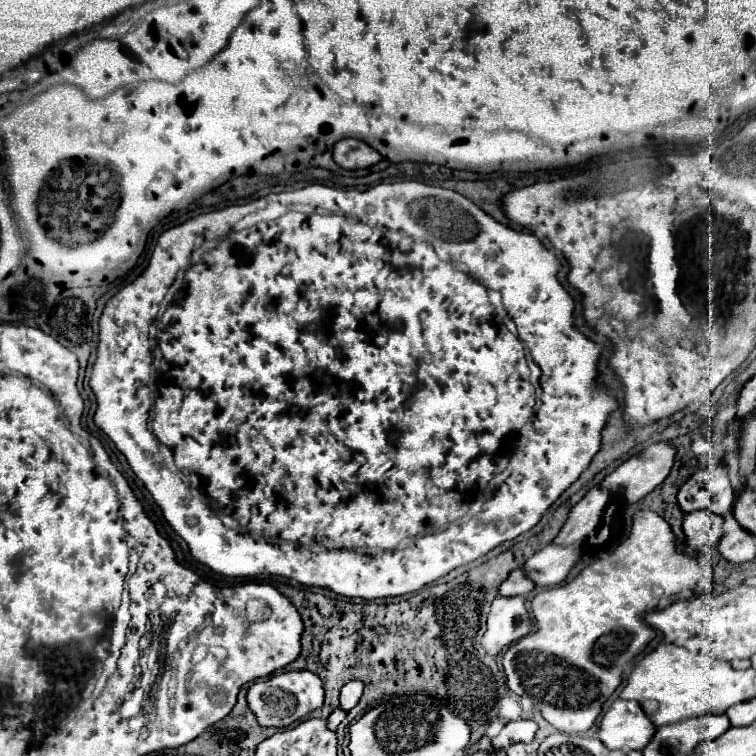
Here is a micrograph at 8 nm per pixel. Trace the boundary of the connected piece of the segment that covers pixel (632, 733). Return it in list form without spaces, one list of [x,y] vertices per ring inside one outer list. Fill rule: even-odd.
[[[630,701],[626,703],[626,709],[620,709],[614,715],[606,715],[604,721],[604,731],[610,739],[608,749],[642,751],[656,733],[656,725],[652,725],[644,711]]]

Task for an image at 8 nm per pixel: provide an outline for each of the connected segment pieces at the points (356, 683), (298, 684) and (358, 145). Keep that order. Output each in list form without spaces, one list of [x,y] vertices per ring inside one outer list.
[[[352,679],[350,683],[346,683],[340,689],[340,707],[344,711],[350,711],[360,701],[362,689],[364,689],[364,683],[360,683],[360,679]]]
[[[286,671],[250,685],[246,699],[262,727],[288,727],[324,703],[324,689],[320,677],[310,671]]]
[[[342,139],[334,145],[334,161],[342,169],[364,169],[378,163],[382,155],[360,139]]]

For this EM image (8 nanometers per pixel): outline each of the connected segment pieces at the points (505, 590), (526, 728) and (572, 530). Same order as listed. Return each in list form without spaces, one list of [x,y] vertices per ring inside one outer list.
[[[514,569],[508,579],[500,585],[500,595],[512,597],[512,595],[528,595],[534,589],[532,579],[528,579],[528,575],[524,575],[524,571]]]
[[[520,719],[520,721],[510,721],[508,725],[504,725],[504,729],[492,739],[492,745],[496,749],[502,749],[502,747],[508,747],[512,743],[530,743],[534,741],[534,735],[538,731],[538,725],[530,719]]]
[[[600,485],[592,487],[582,497],[582,501],[570,509],[568,521],[564,523],[562,531],[556,535],[552,543],[578,543],[586,539],[600,525],[608,501],[610,501],[610,491],[602,489]]]

